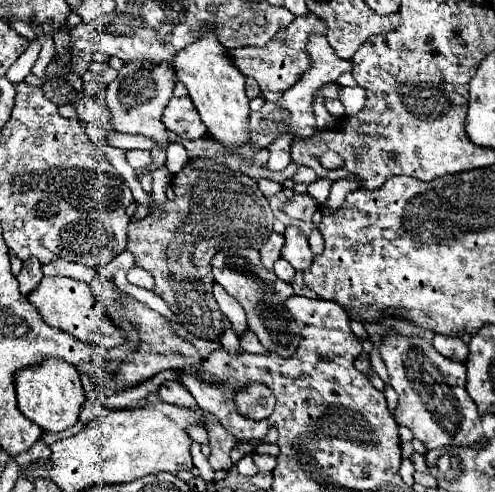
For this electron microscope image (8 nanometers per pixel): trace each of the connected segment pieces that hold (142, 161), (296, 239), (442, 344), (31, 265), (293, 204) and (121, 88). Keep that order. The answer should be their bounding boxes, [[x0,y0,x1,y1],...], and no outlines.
[[126,150,152,168],[280,226,314,270],[432,334,468,362],[16,258,44,298],[282,194,316,222],[104,62,172,148]]

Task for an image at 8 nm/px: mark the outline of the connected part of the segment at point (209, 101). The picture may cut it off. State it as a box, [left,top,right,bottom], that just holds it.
[176,26,250,152]

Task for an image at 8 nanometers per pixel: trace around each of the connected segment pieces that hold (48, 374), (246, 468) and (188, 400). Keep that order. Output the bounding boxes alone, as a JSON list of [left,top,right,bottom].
[[16,360,84,432],[236,454,258,476],[158,382,200,410]]

